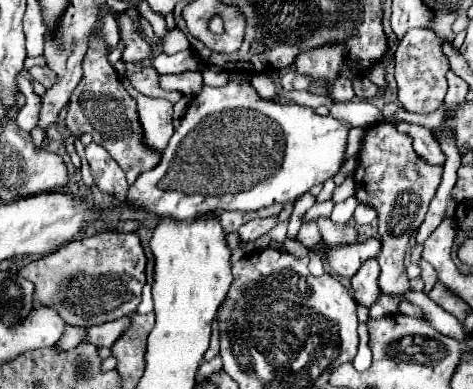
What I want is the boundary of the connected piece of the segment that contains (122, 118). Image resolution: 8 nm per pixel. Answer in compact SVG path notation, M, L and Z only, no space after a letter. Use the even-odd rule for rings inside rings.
M93 37L89 41L89 51L85 53L83 59L83 79L81 83L73 89L73 95L69 99L69 111L65 125L73 131L75 137L89 133L95 143L103 145L115 161L121 165L121 169L127 175L127 181L133 185L135 179L143 171L151 171L159 163L159 155L151 155L143 147L143 131L139 127L139 117L137 117L137 101L127 93L123 87L119 73L111 67L107 61L107 47L99 37Z

